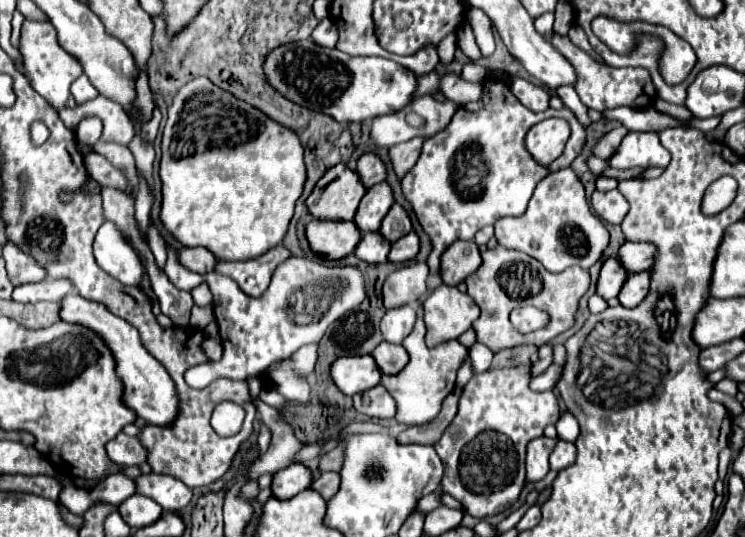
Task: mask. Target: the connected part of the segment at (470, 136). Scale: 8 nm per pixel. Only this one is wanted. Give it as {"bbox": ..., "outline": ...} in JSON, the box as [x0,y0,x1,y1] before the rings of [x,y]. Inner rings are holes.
{"bbox":[401,78,585,274],"outline":[[[489,78],[483,88],[483,98],[477,102],[459,106],[457,114],[453,116],[453,122],[449,124],[449,130],[443,130],[441,134],[437,134],[437,138],[429,138],[423,142],[423,150],[421,150],[417,164],[401,180],[403,196],[411,204],[413,212],[417,216],[417,222],[421,224],[423,232],[429,236],[429,240],[433,244],[433,252],[429,254],[429,260],[427,260],[431,274],[437,274],[439,256],[455,240],[473,240],[475,232],[481,230],[483,226],[495,224],[495,220],[499,220],[503,216],[521,216],[527,210],[527,202],[529,202],[537,182],[553,170],[567,168],[575,160],[575,156],[581,152],[583,142],[585,142],[585,128],[579,124],[579,120],[575,118],[575,114],[569,108],[561,108],[561,110],[547,108],[547,110],[535,114],[535,112],[527,110],[511,94],[511,88],[505,80]],[[551,116],[567,120],[571,126],[571,136],[565,144],[563,154],[557,160],[553,160],[549,168],[543,168],[529,156],[529,152],[525,150],[523,138],[533,124],[537,124],[545,118],[551,118]]]}

